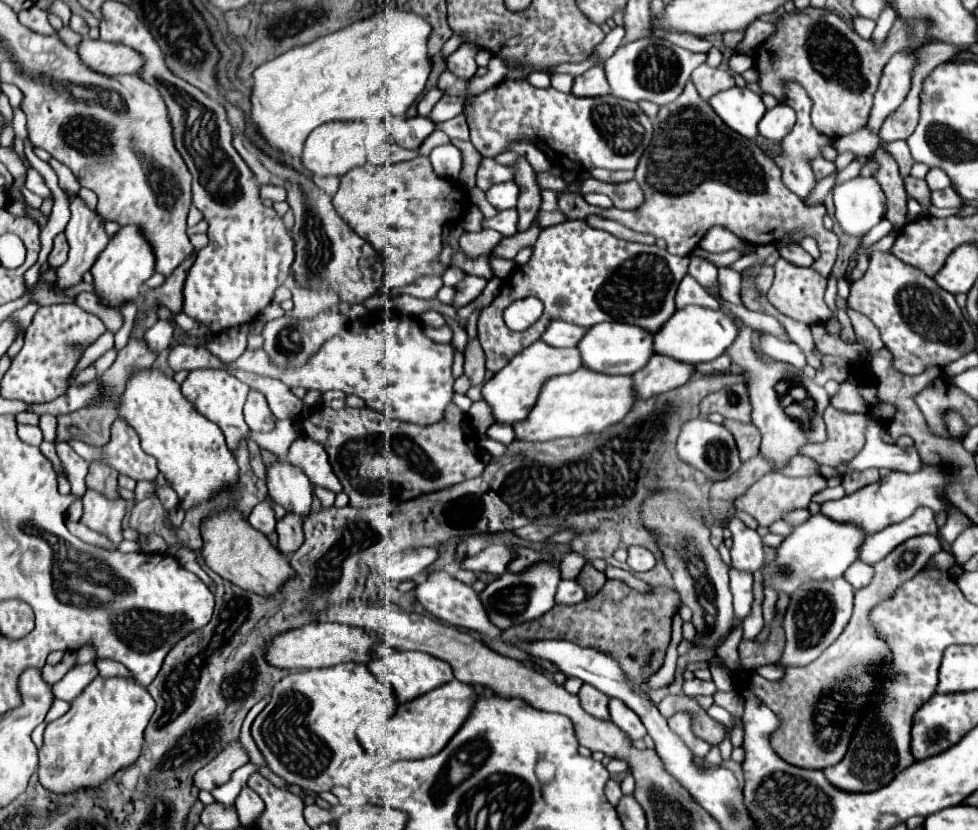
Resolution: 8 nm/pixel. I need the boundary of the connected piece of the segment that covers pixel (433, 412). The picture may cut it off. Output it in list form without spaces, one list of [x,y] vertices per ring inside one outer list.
[[[393,308],[371,310],[363,318],[349,322],[335,338],[331,338],[307,364],[295,370],[273,366],[265,352],[245,350],[245,354],[227,364],[261,376],[279,378],[287,386],[315,388],[321,392],[341,390],[359,396],[369,408],[383,412],[389,418],[405,420],[419,426],[429,426],[441,420],[443,410],[453,396],[453,346],[439,344],[425,336],[421,320]]]

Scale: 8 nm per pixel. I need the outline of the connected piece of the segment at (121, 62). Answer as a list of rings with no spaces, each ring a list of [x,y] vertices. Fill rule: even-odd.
[[[85,38],[79,44],[79,56],[95,72],[115,76],[115,74],[135,74],[141,72],[143,60],[139,52],[125,44],[109,44],[103,40]]]

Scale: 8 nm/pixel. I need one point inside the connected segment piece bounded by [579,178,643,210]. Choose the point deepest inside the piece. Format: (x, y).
(628, 195)

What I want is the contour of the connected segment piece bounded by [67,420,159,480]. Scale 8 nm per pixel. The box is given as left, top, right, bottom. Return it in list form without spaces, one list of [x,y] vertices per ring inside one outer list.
[[[125,420],[113,422],[111,440],[103,448],[95,448],[79,440],[69,440],[67,444],[73,446],[73,450],[87,462],[105,460],[119,474],[127,474],[133,480],[155,480],[155,476],[159,474],[155,458],[141,450],[137,432],[133,430],[133,426],[125,424]]]

